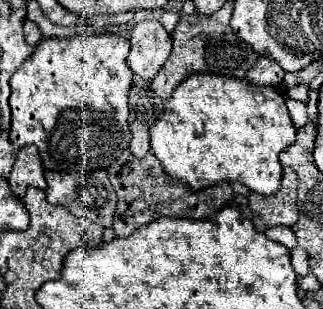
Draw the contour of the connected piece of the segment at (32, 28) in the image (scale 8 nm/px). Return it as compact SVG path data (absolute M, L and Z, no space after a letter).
M25 20L25 26L23 26L23 30L25 30L25 40L31 44L31 46L35 46L43 36L41 36L41 30L39 30L39 26L35 24L35 22L31 22L31 20Z

